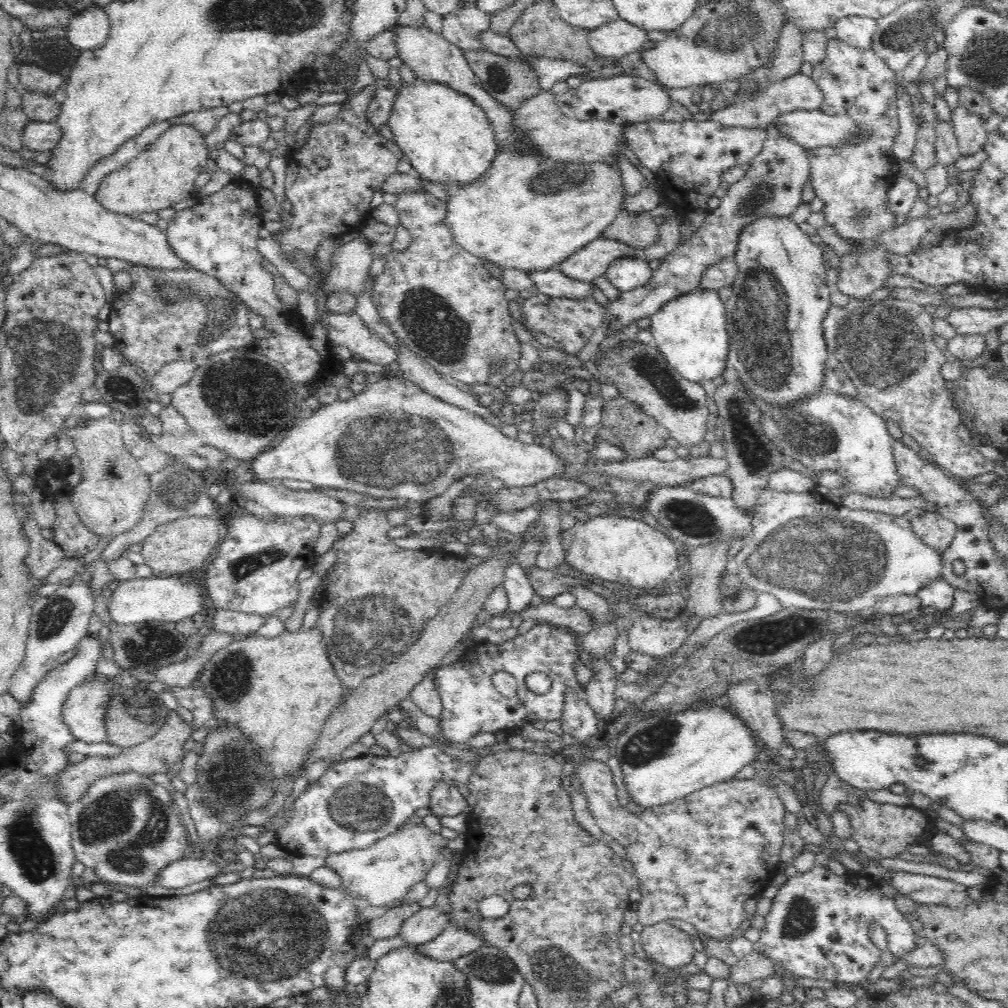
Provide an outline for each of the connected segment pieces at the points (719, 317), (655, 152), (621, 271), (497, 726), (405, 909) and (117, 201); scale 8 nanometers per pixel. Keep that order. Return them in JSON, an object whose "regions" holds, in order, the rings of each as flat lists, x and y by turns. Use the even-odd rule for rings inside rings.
{"regions":[[[698,288,686,296,667,302,650,320,648,329,672,369,676,369,689,383,697,385,721,380,729,363,731,345,725,302,719,292]],[[710,120,682,122,630,123,628,128,630,150,639,158,642,166,657,174,663,183,663,195,670,208,676,211,678,226,677,250,684,247,703,228,713,212,708,206,716,190,725,185,724,172,739,166,746,168,754,158,763,153,768,140,767,129,747,129,718,125]],[[639,257,616,261,605,277,614,288,624,294,648,287,654,279,654,271,650,269,646,258]],[[549,623,536,624,526,633,516,635,504,642,504,644,477,644,467,648,460,659,440,667,440,670,438,670,438,685,444,702,444,713,440,718,440,727,442,727,444,737,440,738,440,740,450,742,451,745,466,746,474,735,482,732,493,734,503,732,506,735,518,734,516,731,519,731,526,723,536,721,546,723,547,721,560,720,564,710,564,692,568,690,568,687,578,687,581,690,573,671,574,662,578,658,575,639,576,635,566,629],[500,671,508,672,508,674,512,674,516,678,518,683,516,696,512,696,512,698,502,696,494,687,492,676,494,676,495,672],[534,672,544,672,552,680,552,687,545,695,536,694,526,686,526,678,530,674,534,674]],[[422,901,405,902,387,910,381,917,366,922,371,936,377,940,397,934,402,922,422,909]],[[186,124,172,126,171,130,126,166,109,172,95,190,93,197,104,210,122,217,139,219,142,214,157,214,174,208,176,204,194,197,198,191,196,178,207,172,208,152,204,137]]]}

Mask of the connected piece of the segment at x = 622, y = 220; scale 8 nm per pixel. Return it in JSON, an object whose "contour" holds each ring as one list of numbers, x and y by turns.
{"contour":[[622,209,608,228,600,234,602,239,611,239,620,243,647,248,659,239,658,228,648,214,627,212]]}

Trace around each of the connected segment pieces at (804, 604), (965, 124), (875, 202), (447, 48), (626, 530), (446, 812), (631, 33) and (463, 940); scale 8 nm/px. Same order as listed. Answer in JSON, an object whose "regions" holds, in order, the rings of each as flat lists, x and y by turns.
{"regions":[[[766,488,753,507,756,513,754,538,744,543,732,565,740,569,746,583,758,592,774,594,786,606,838,613,870,610,882,598,902,594,916,597,920,590,944,580,944,553,918,538,905,515,849,509,832,504,821,490,776,492]],[[960,106,952,111,953,133,957,138,960,152,964,158,972,158,974,154,986,148,988,134,981,120]],[[838,38,830,40,827,53,826,60,820,66,814,66,812,72,812,79,823,98,819,111,828,116,845,118,846,122,852,124,852,130,848,130,849,134,838,142,805,149,805,153,810,165,810,186,816,193,816,198,824,205,821,212,826,224,832,226,834,235,838,238,856,241,852,242,850,252,838,256,837,287,844,296,860,299,883,288,888,278,895,273,892,267,895,255,885,246,883,235,898,227,899,213,891,204,890,194,892,182,899,175,900,160,892,153,892,148,900,134,896,91,900,86,898,76,901,73,892,69,888,61,880,57,873,48,859,49]],[[397,23,393,30,393,41,396,45,397,56,403,64,414,70,415,75,420,78,432,79,448,83,456,90,472,97,478,105,483,107,492,121,495,129,495,140,497,144,503,142,503,146,513,146,511,119,512,112,504,110,497,102,480,86,480,81,473,73,464,51,456,44,450,42,443,32,434,32,428,24,404,24]],[[597,516,584,522,577,520,575,525,562,532,561,543,565,550,566,562,581,573,590,574,594,578,614,582,627,588,658,588,678,575,678,551,674,540,661,527,652,526,646,520,636,520,622,516]],[[436,782,429,796,430,814,440,819,460,816,466,810,466,798,450,782]],[[620,19,589,31,590,50,606,62,619,62,620,58,647,47,647,34]],[[450,923,440,936,425,945,415,947,415,952,434,962,451,963,465,954,474,952,480,945,482,944,478,937]]]}

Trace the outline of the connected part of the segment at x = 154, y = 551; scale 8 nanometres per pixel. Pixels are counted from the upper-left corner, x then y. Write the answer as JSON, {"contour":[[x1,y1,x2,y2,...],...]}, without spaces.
{"contour":[[187,516,161,524,152,536,142,542,141,554,145,564,160,576,172,577,204,568,208,556,218,546,218,535,223,528,221,519,214,516]]}

